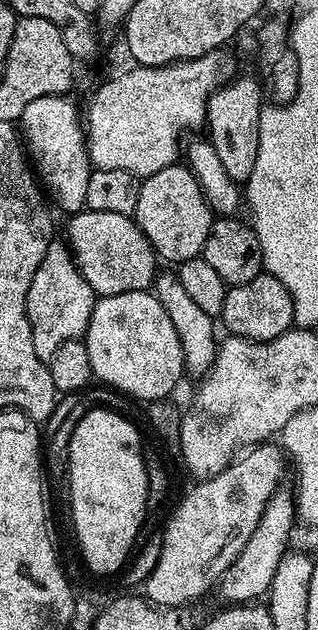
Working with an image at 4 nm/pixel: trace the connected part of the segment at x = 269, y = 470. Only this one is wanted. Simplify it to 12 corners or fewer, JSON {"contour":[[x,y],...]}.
{"contour":[[260,443],[196,486],[144,581],[185,607],[238,559],[281,488],[286,454]]}

